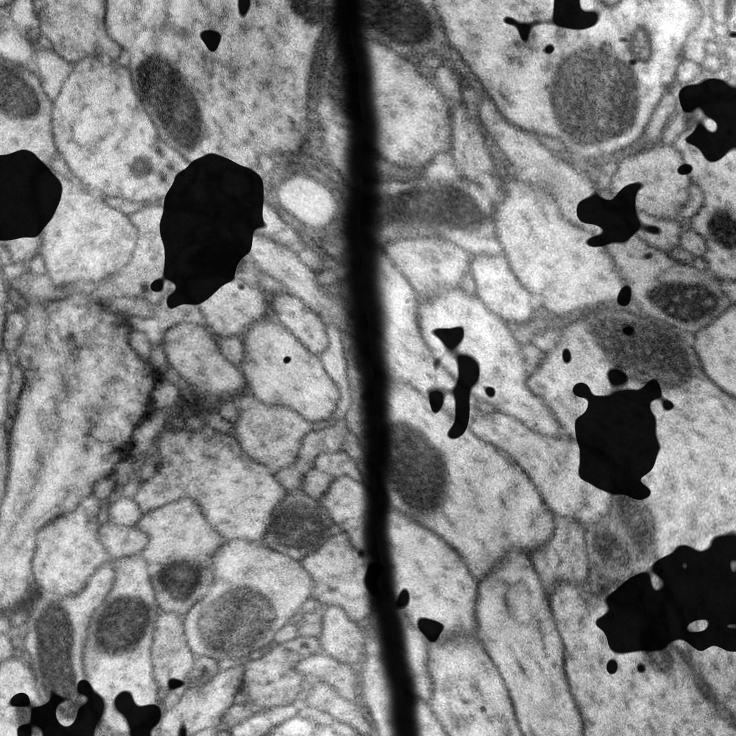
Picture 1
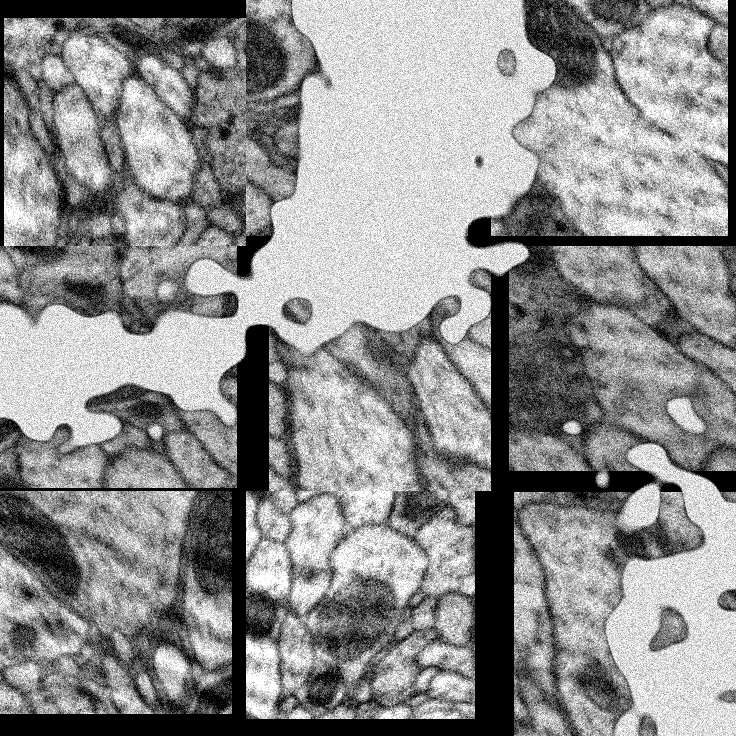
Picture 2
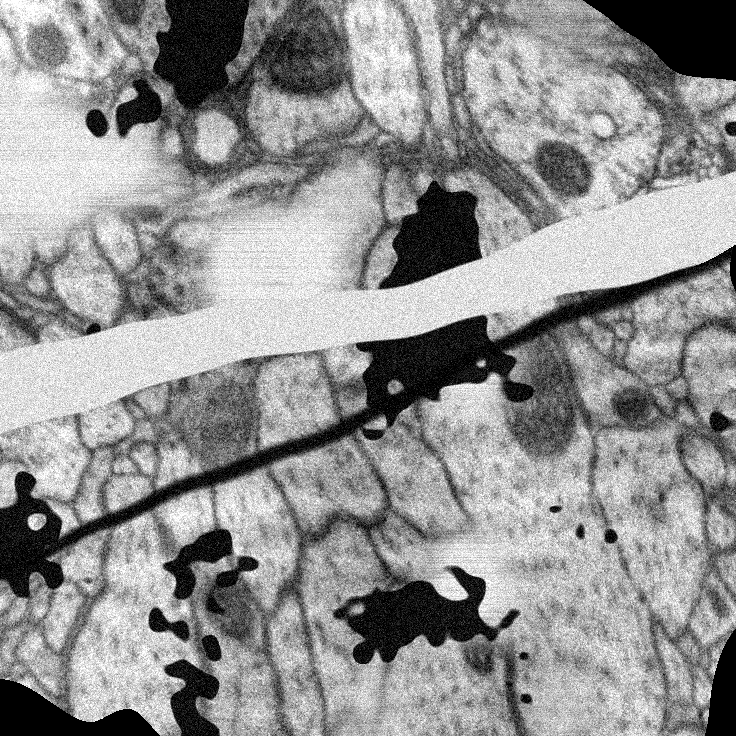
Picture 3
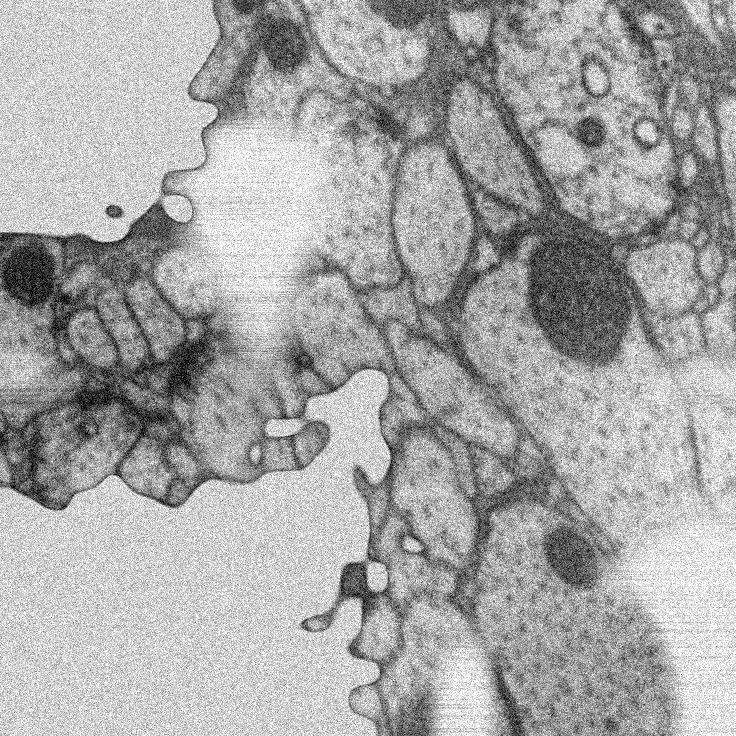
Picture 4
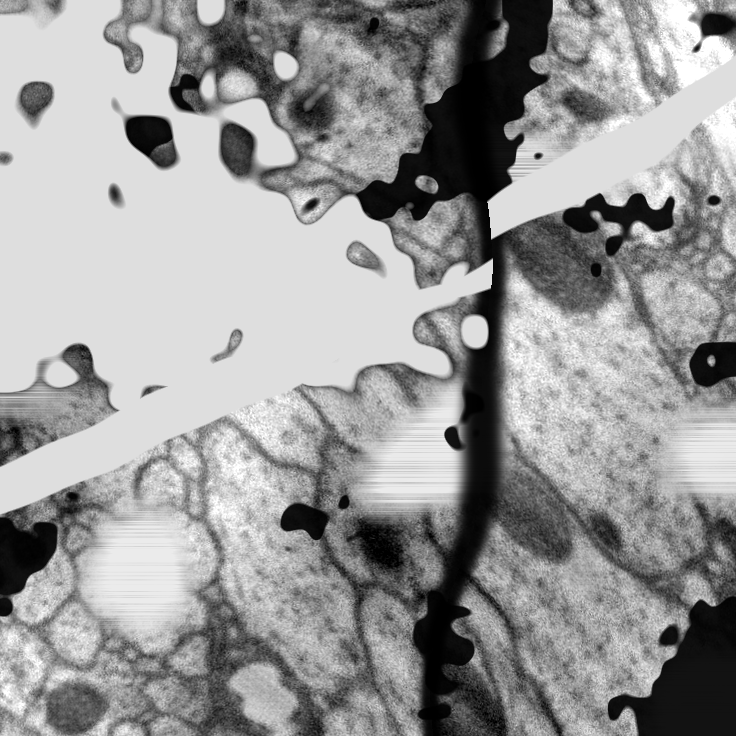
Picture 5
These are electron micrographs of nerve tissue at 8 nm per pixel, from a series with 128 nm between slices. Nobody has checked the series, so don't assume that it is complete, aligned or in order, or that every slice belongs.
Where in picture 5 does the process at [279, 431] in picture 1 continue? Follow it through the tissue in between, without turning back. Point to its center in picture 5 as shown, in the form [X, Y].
[164, 485]

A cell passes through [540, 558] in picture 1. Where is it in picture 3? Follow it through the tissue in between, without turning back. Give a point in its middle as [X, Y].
[405, 552]

